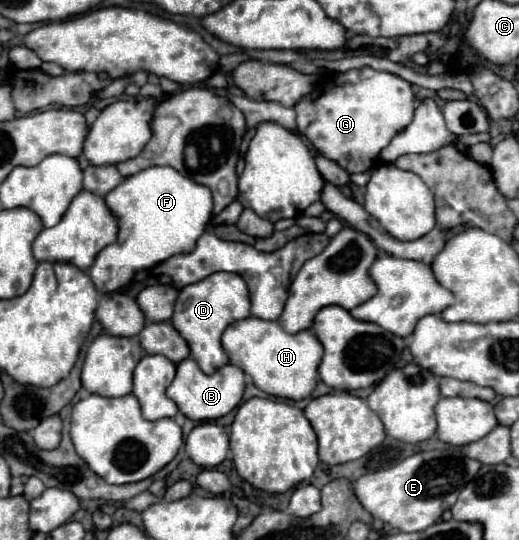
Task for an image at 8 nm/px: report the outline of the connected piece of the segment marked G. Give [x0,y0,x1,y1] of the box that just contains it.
[294,67,416,175]

